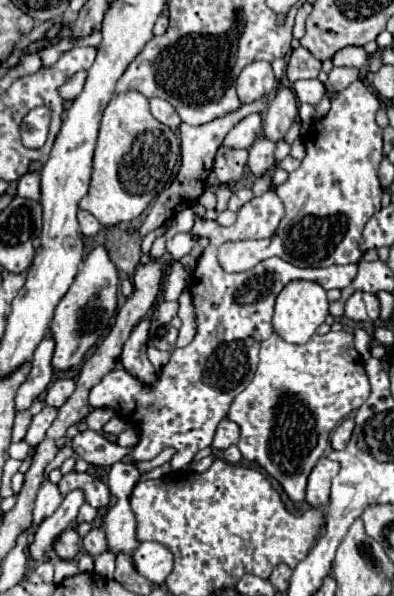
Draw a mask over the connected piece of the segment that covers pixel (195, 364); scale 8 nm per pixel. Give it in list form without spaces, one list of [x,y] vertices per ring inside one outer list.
[[[266,192],[252,198],[238,210],[238,218],[232,226],[220,226],[216,220],[196,218],[190,234],[194,238],[206,238],[208,246],[196,262],[188,290],[196,306],[196,336],[184,348],[170,352],[170,362],[162,368],[158,380],[152,386],[142,386],[122,366],[108,372],[100,384],[92,388],[92,408],[114,408],[116,412],[130,412],[130,420],[140,422],[140,442],[130,452],[130,462],[146,462],[156,458],[164,448],[172,446],[178,452],[172,458],[172,470],[188,470],[194,454],[212,444],[216,426],[230,408],[234,396],[238,396],[254,378],[258,366],[258,342],[272,336],[272,312],[274,300],[290,280],[312,280],[324,290],[346,288],[356,278],[358,262],[346,266],[328,268],[298,268],[282,258],[268,258],[248,272],[230,274],[218,264],[216,250],[230,240],[269,238],[284,218],[284,206],[274,192]]]

